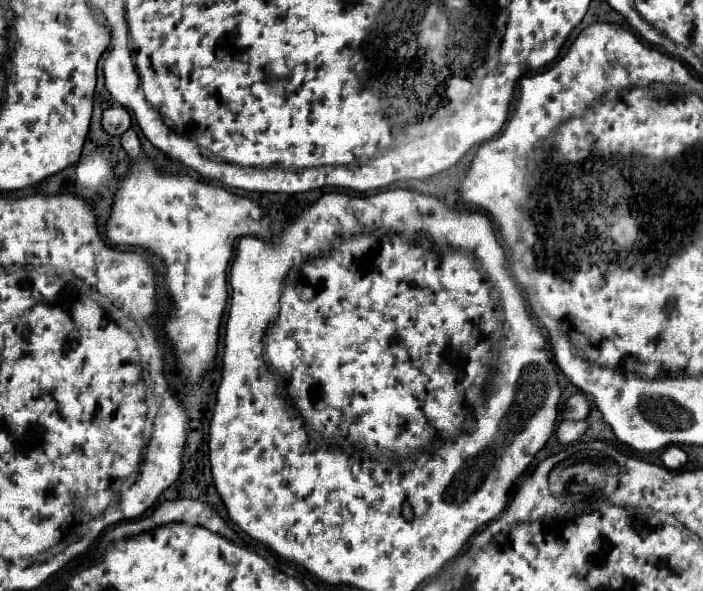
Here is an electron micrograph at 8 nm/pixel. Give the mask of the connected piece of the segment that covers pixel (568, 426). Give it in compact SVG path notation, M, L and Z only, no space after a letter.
M563 420L557 428L557 440L561 444L571 444L575 440L579 440L583 436L583 432L587 430L587 422L571 422L571 420Z

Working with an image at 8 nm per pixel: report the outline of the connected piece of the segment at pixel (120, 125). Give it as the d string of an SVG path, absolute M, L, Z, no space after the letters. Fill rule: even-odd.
M115 106L103 112L103 128L107 134L121 136L125 130L129 130L129 126L131 126L131 116L125 108Z

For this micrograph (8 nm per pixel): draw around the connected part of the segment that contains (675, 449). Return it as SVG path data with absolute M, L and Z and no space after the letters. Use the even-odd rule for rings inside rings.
M669 446L667 450L663 450L661 460L669 470L681 470L687 462L687 454L679 446Z

